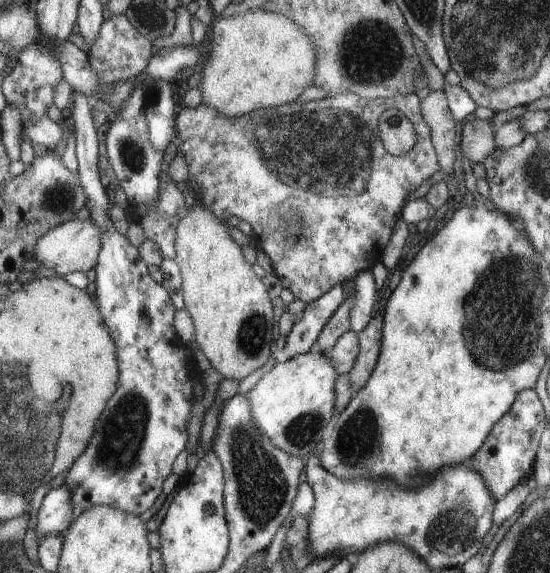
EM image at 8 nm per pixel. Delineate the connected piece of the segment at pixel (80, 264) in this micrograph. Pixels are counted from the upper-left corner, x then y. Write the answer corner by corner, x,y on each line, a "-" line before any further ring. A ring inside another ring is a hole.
88,218
85,220
70,219
53,226
40,238
37,238
34,250
35,265
52,269
56,276
63,276
72,271
87,272
96,265
97,253
100,249
101,229
97,228

